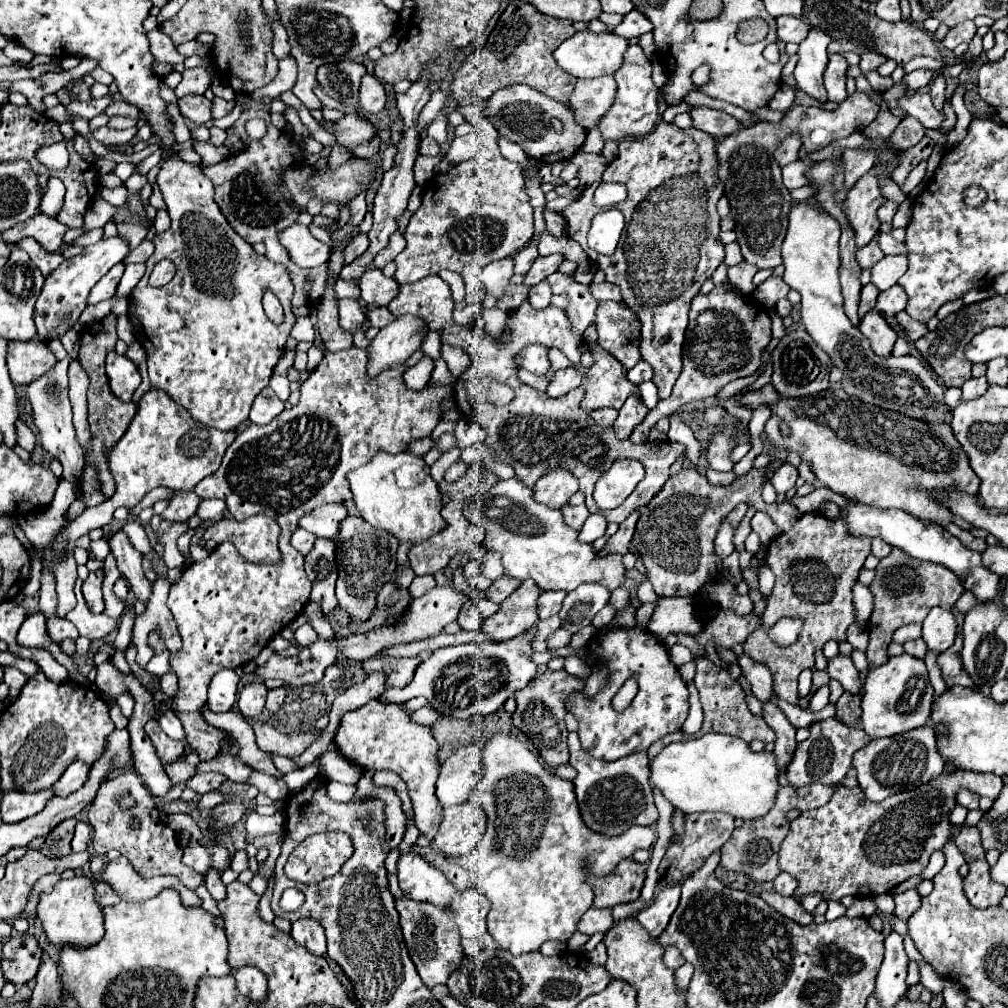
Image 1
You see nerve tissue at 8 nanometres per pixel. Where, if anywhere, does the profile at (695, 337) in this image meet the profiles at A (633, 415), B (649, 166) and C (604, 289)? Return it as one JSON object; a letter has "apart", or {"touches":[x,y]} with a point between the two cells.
{"A":{"touches":[638,424]},"B":{"touches":[682,348]},"C":"apart"}

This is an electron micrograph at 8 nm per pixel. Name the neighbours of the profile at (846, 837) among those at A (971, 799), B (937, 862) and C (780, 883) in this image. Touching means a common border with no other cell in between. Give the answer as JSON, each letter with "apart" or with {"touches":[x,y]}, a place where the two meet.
{"A":{"touches":[967,790]},"B":{"touches":[929,858]},"C":{"touches":[795,878]}}

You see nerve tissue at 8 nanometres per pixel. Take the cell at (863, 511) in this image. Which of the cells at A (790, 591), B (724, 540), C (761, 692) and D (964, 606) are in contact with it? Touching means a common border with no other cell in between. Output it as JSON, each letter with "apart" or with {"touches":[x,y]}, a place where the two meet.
{"A":{"touches":[853,535]},"B":"apart","C":"apart","D":{"touches":[974,594]}}

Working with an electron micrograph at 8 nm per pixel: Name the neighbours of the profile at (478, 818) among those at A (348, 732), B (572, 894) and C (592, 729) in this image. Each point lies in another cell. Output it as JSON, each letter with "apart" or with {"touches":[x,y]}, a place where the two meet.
{"A":{"touches":[437,833]},"B":{"touches":[485,829]},"C":"apart"}

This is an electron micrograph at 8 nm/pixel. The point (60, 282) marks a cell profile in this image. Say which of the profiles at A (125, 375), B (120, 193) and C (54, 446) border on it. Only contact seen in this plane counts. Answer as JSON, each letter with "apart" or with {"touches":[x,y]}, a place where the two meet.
{"A":"apart","B":"apart","C":{"touches":[68,330]}}

